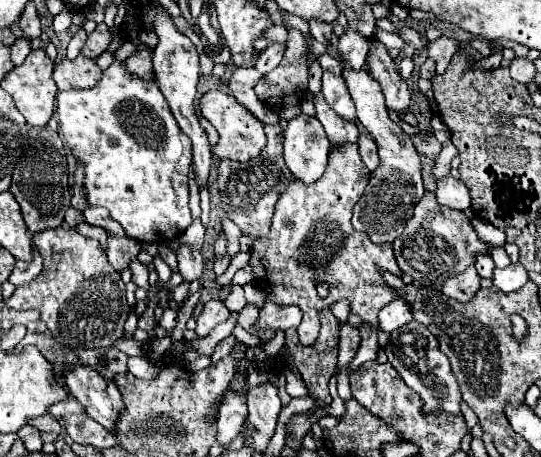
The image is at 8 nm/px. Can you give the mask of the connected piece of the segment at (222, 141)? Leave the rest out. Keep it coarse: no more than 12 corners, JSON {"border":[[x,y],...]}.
{"border":[[221,90],[201,96],[219,132],[215,156],[247,162],[265,146],[263,124]]}

